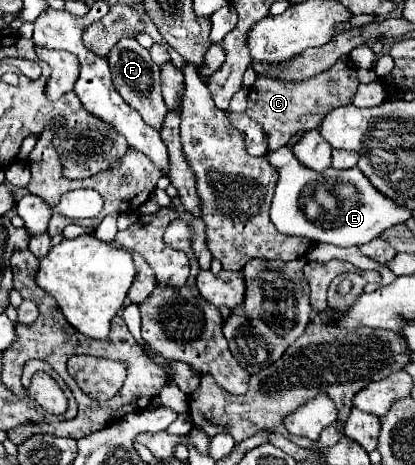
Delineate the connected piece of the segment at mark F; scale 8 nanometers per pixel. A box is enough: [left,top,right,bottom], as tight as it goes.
[107,37,167,129]

